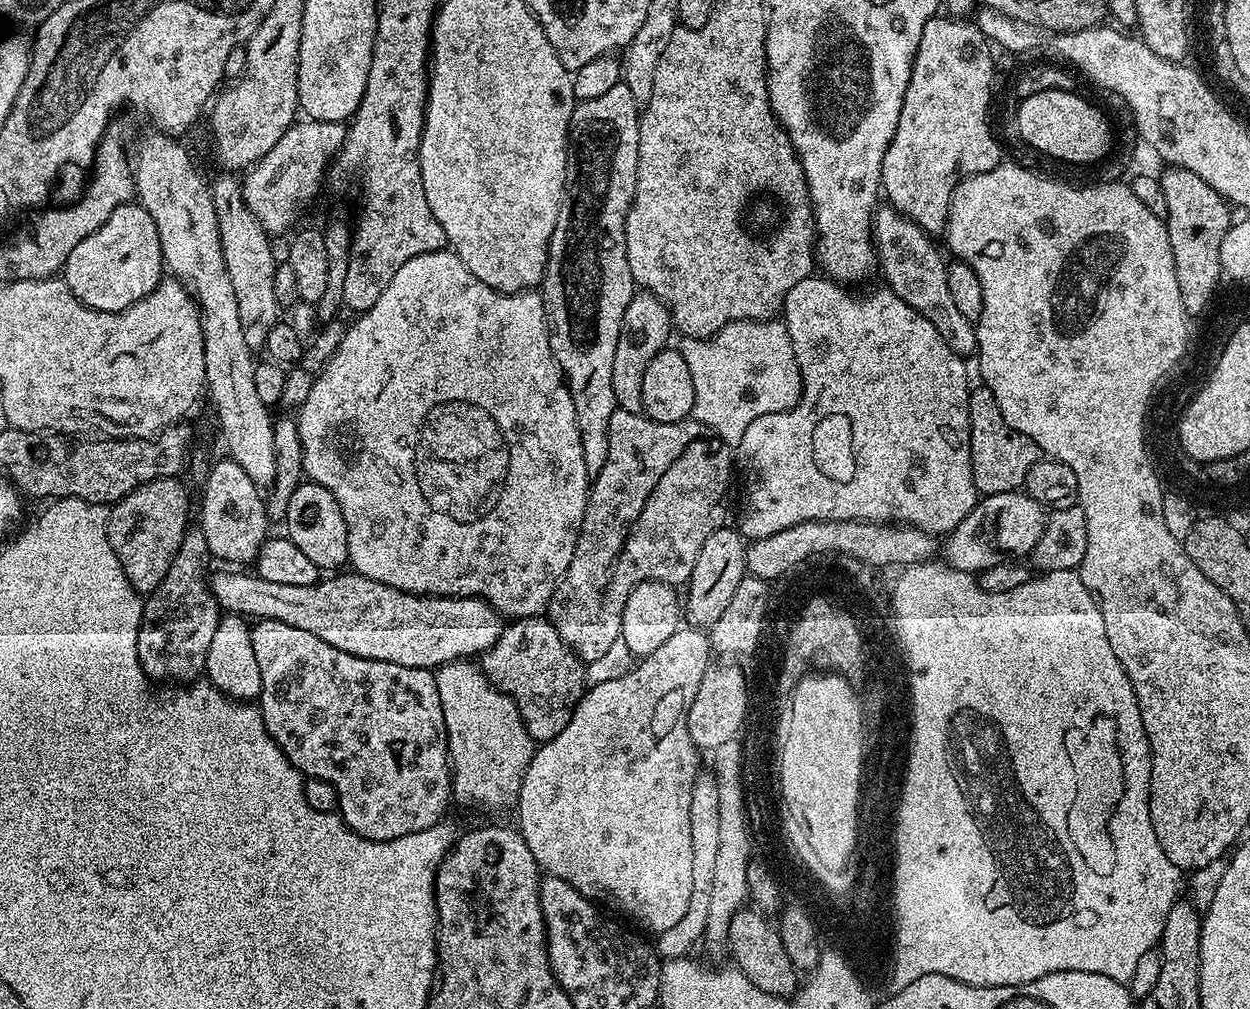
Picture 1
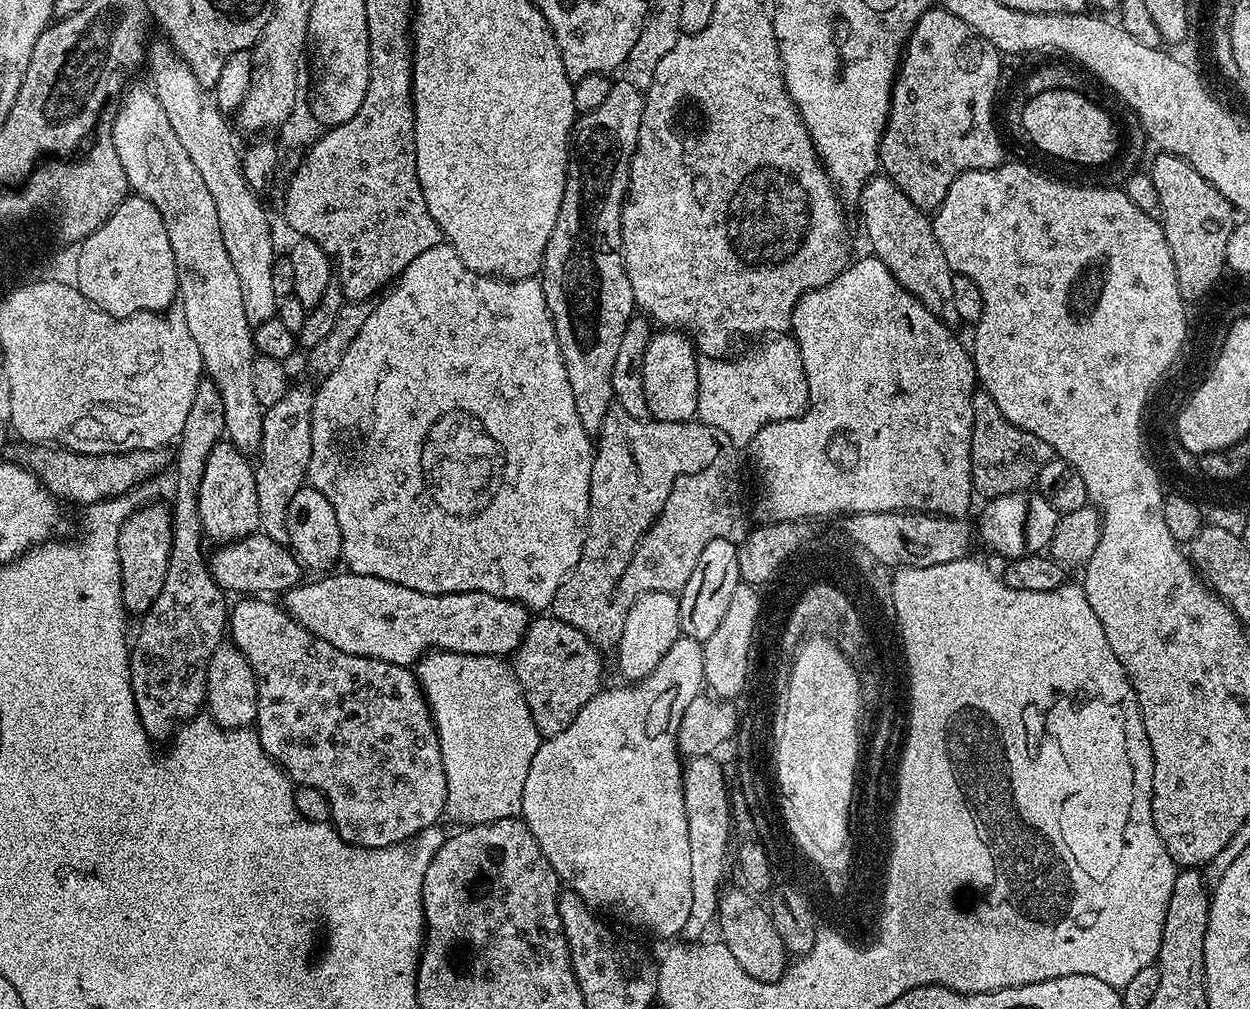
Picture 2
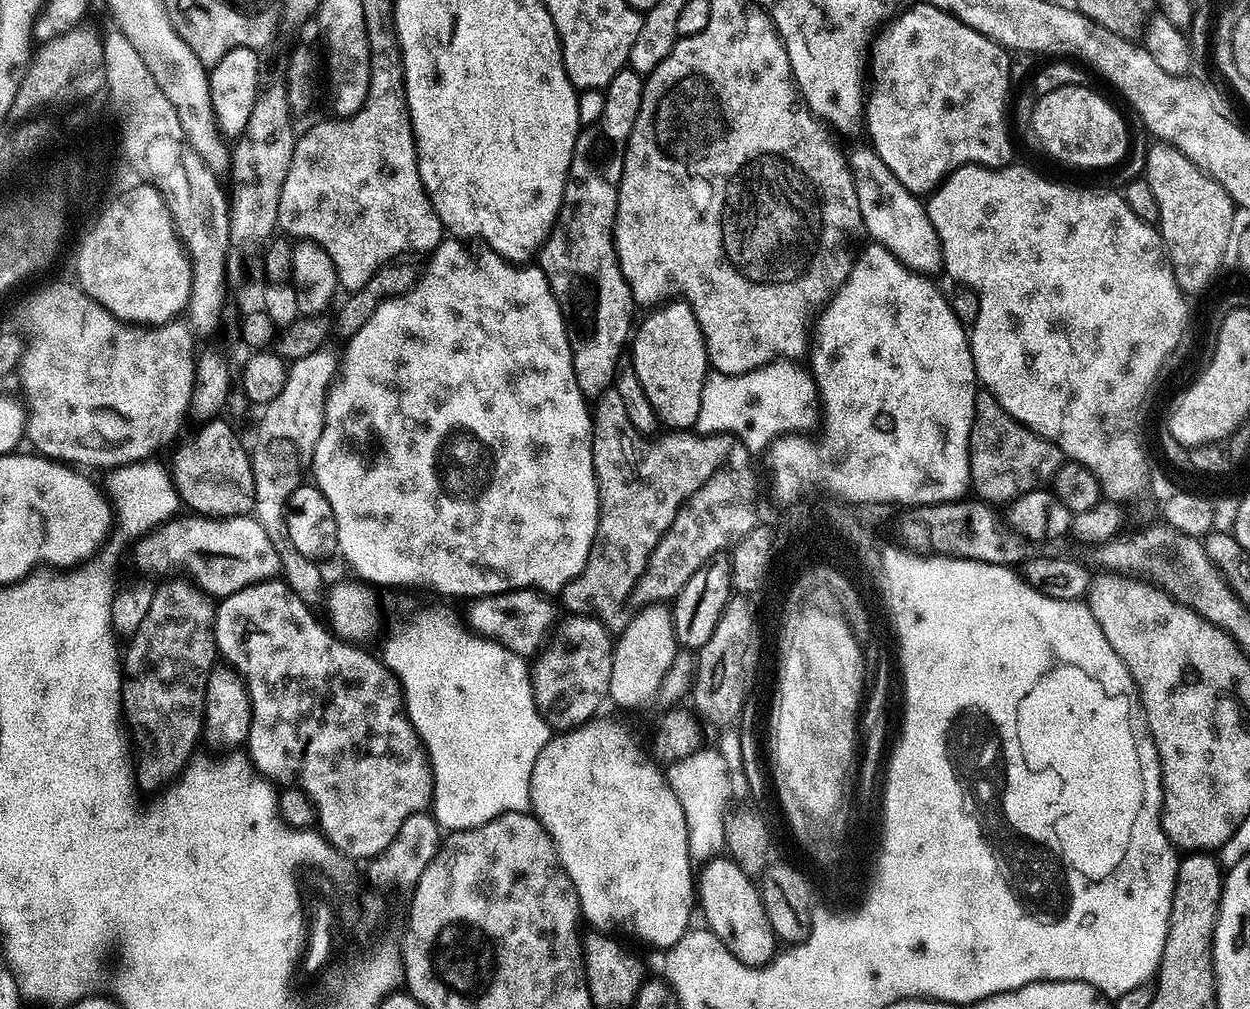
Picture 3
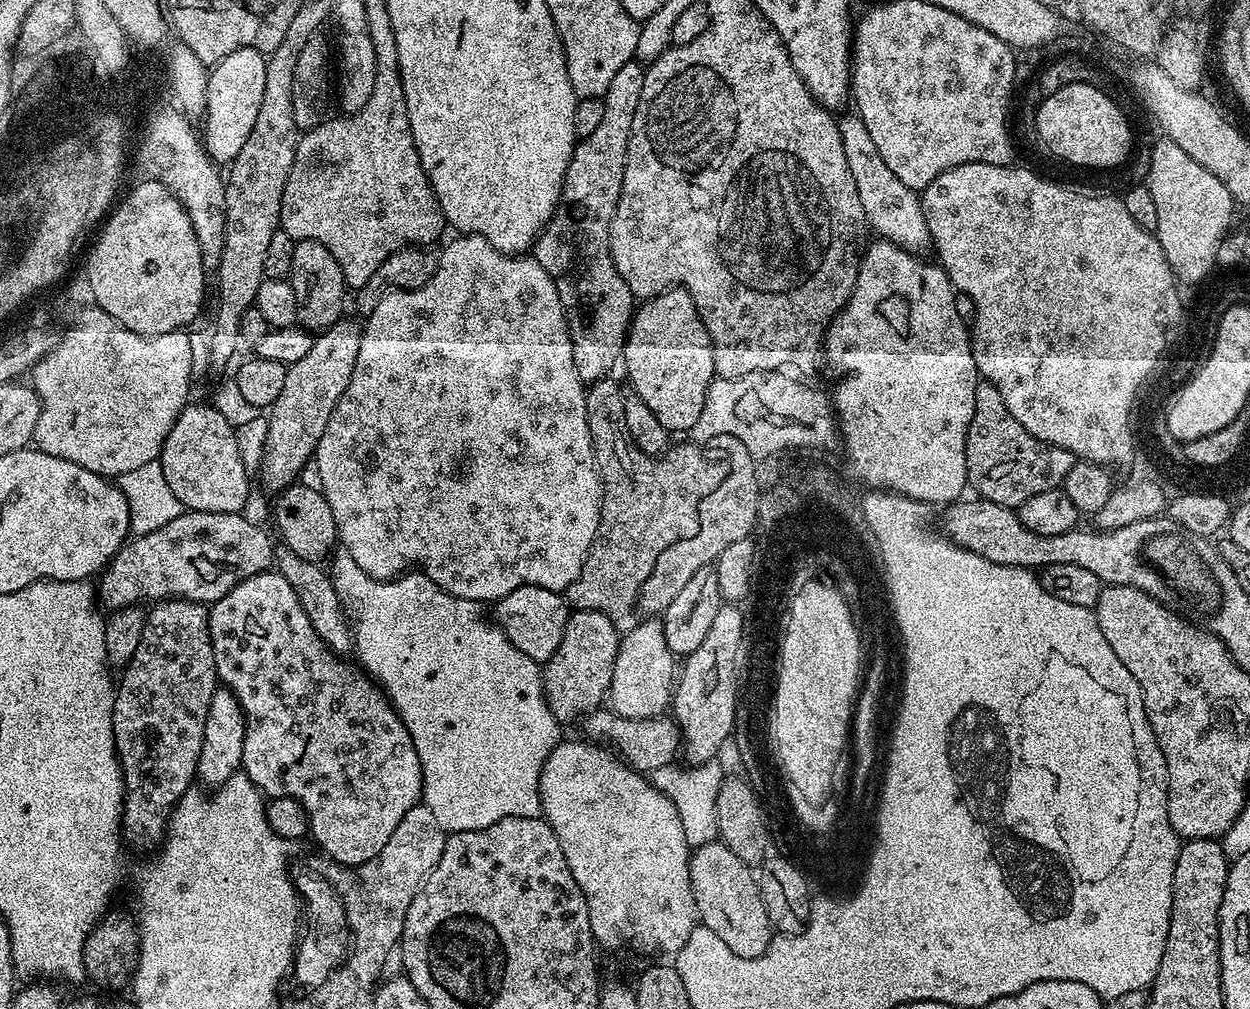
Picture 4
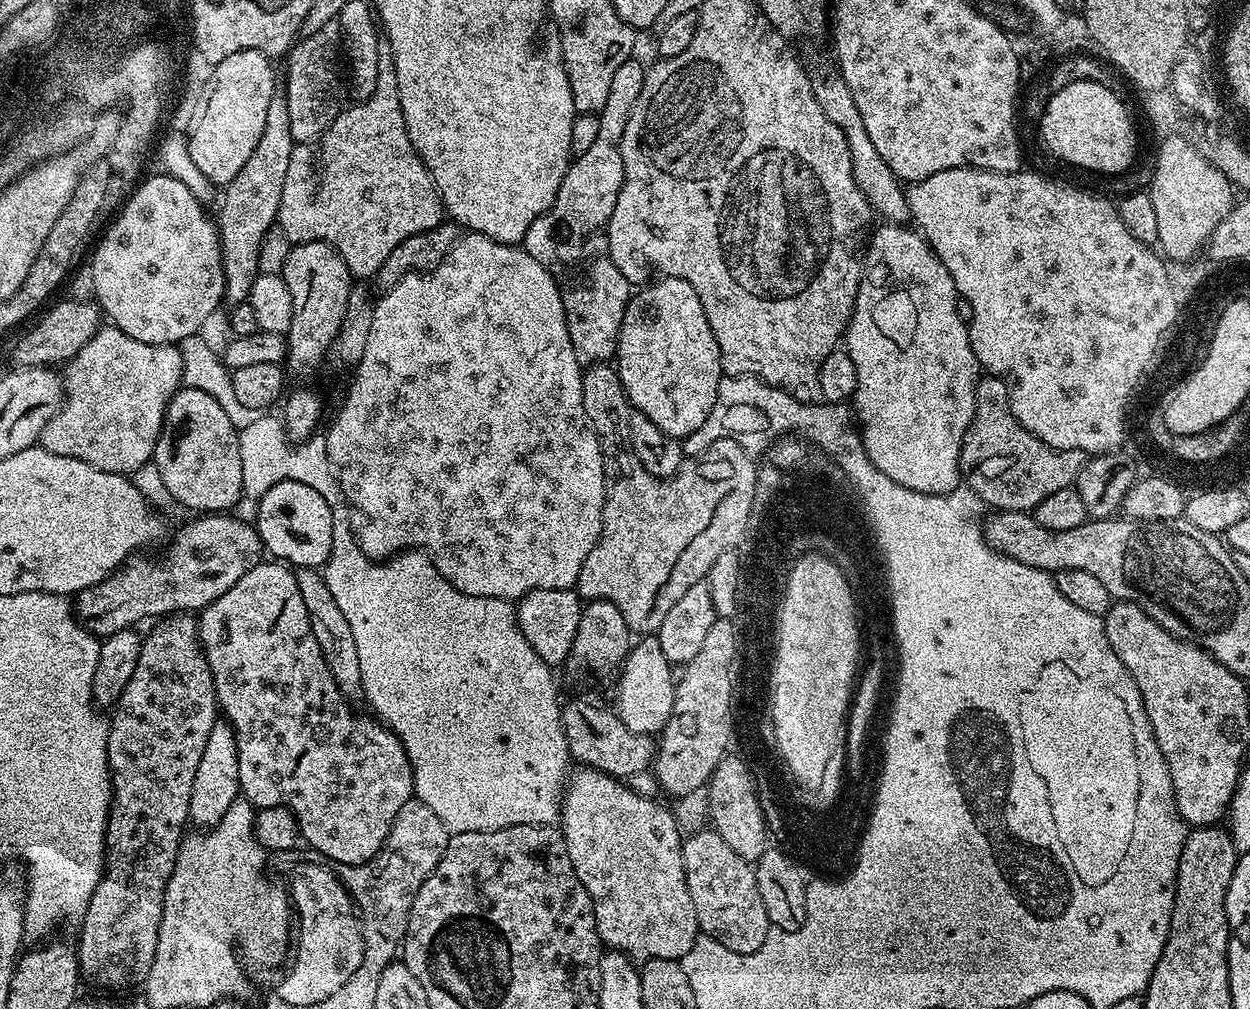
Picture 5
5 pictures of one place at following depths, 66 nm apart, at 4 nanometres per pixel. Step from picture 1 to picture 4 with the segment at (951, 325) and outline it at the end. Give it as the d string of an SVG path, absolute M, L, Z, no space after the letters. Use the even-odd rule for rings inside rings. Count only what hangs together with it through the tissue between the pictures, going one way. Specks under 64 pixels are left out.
M858 114L851 115L839 117L840 137L862 210L866 210L869 229L877 237L889 240L907 252L924 254L932 248L932 235L926 226L926 214L922 214L917 189L906 186L906 182L901 182L894 175L894 170L886 166L882 154L878 154L878 146L874 146L874 138L870 138L870 130L866 130L862 118Z

